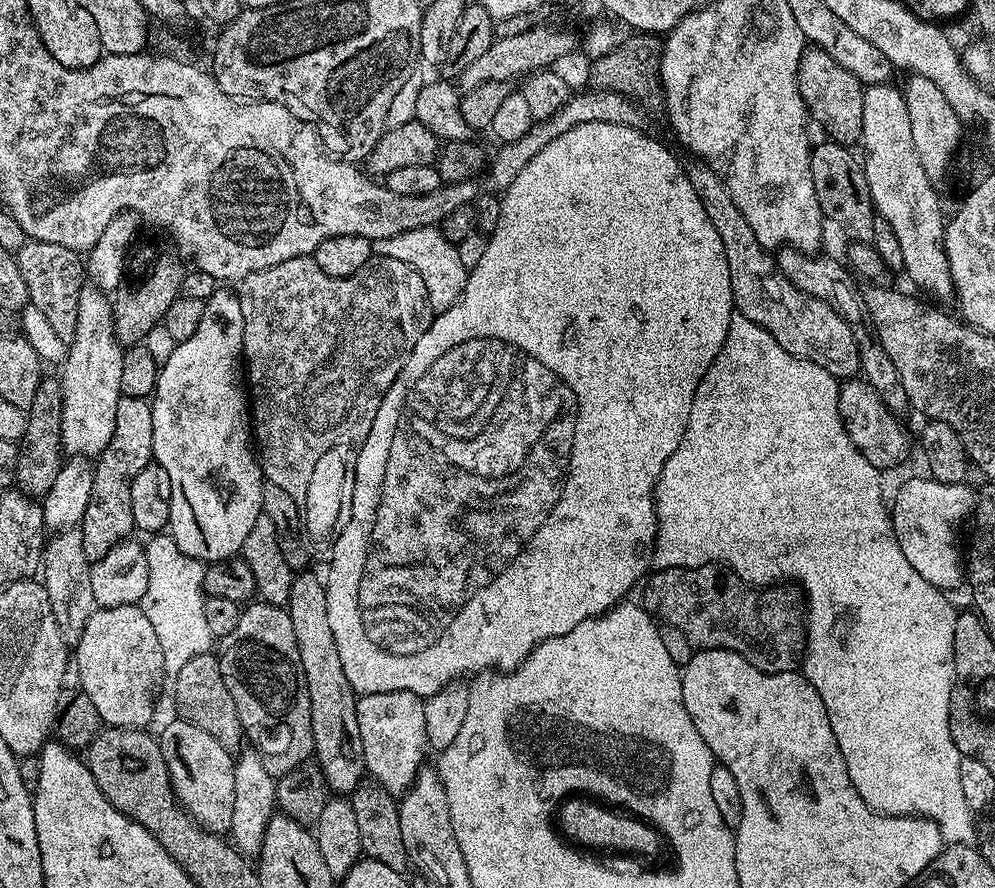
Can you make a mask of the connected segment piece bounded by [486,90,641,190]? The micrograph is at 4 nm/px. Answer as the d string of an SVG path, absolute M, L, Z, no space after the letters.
M587 90L588 92L580 92L569 95L568 102L563 104L555 114L545 120L538 120L533 123L532 128L526 134L522 134L522 138L518 138L509 144L500 144L497 147L496 157L490 160L487 165L489 189L503 190L510 186L510 182L518 176L518 170L522 170L522 166L526 166L526 162L530 162L530 158L534 158L534 154L538 154L538 150L542 150L542 146L546 146L558 136L564 134L566 130L570 130L579 124L586 122L610 122L611 124L630 124L639 125L640 112L637 101L620 95L619 92L606 92L603 90Z

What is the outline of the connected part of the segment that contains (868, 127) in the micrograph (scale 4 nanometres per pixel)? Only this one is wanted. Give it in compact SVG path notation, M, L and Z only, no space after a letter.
M895 83L887 84L870 84L864 89L864 101L862 102L862 145L864 144L864 156L862 152L862 163L864 165L864 177L870 186L870 194L872 195L872 205L876 208L879 219L885 220L890 226L890 230L894 230L894 238L898 238L898 246L902 246L902 262L904 263L904 272L909 276L918 287L921 293L927 294L929 297L935 298L937 301L944 300L953 295L952 275L950 274L950 266L948 259L944 253L944 226L946 223L946 215L940 209L940 196L936 193L937 185L928 179L926 170L922 170L922 162L918 162L918 154L914 150L914 134L910 134L910 114L906 114L906 102L904 101L904 93L899 87L895 88Z

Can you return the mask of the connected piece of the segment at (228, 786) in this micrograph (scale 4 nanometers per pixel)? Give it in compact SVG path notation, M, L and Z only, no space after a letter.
M173 718L158 732L162 758L168 767L176 799L186 811L208 832L227 833L230 818L234 818L234 766L233 753L217 738L206 734L189 720Z

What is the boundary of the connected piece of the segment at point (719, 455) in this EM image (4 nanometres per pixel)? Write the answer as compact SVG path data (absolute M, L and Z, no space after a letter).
M733 315L728 327L728 333L724 338L724 345L706 370L698 390L692 396L690 414L684 427L684 437L678 446L678 450L674 450L674 454L670 454L670 458L666 458L666 464L662 466L662 472L656 482L654 493L656 502L656 539L650 553L650 564L653 569L659 570L662 568L696 568L699 564L717 563L721 566L727 566L748 586L762 586L767 582L795 582L799 585L806 593L806 631L808 633L806 655L802 661L802 675L810 682L810 686L814 686L814 690L818 690L818 698L822 698L822 706L826 706L828 717L830 718L830 730L834 730L834 738L838 738L838 750L842 750L842 758L846 762L850 782L854 782L854 790L858 790L858 794L862 794L862 802L866 802L873 812L881 812L883 816L922 816L933 820L944 836L945 845L972 844L978 836L978 824L977 821L972 821L975 820L974 813L970 810L970 806L966 806L966 798L962 791L960 775L958 775L961 754L950 734L950 690L952 689L952 679L954 678L954 622L958 612L957 609L952 609L951 602L944 597L947 595L941 589L932 586L926 578L922 578L922 574L918 574L918 570L914 570L914 566L910 566L910 562L906 562L906 554L902 554L902 546L898 546L898 538L892 529L892 517L886 514L886 500L884 504L883 498L880 497L880 480L876 477L879 476L878 469L854 446L851 438L844 435L844 423L836 411L839 397L840 390L837 381L830 378L827 372L823 372L822 366L811 364L809 360L803 360L786 350L782 350L782 346L778 346L778 342L773 336L766 330L762 330L762 326L750 322L750 318L745 316Z

